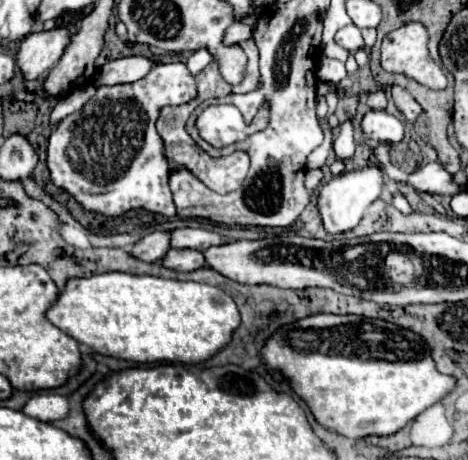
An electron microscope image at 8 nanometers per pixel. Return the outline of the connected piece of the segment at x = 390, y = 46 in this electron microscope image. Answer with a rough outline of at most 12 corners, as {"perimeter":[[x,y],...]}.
{"perimeter":[[424,24],[382,40],[382,68],[432,90],[446,88]]}

